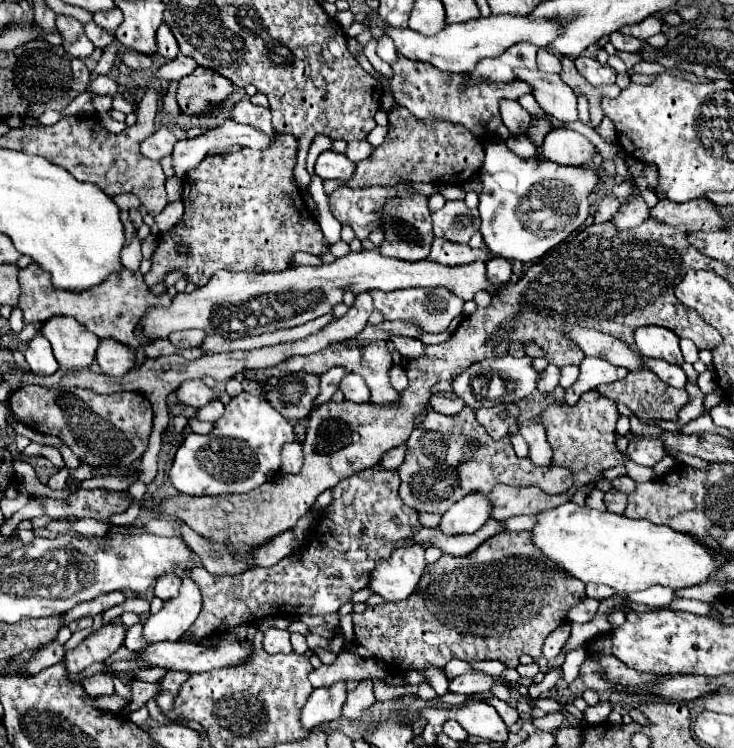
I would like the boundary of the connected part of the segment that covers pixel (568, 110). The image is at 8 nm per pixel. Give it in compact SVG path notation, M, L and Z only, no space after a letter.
M526 68L514 70L514 78L518 82L524 82L532 88L532 96L540 104L540 108L554 118L562 122L574 122L578 120L576 110L576 96L566 86L558 74L546 74L546 72L532 72Z

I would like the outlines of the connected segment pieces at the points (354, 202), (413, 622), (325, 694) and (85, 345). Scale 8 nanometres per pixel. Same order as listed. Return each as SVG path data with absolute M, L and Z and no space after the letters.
M340 186L328 194L328 204L334 218L340 224L352 226L356 238L364 240L372 232L372 226L382 226L384 204L390 198L398 198L396 186Z
M502 532L490 540L486 540L482 546L478 546L478 550L474 550L472 554L466 556L442 556L438 562L428 564L426 572L422 574L416 590L402 602L384 602L372 608L366 608L360 614L354 614L354 634L356 634L356 642L362 644L366 650L370 650L374 654L374 658L384 660L390 668L396 670L422 670L424 664L436 664L438 668L444 668L448 660L458 658L464 662L476 662L476 660L498 660L502 664L506 664L508 668L516 668L518 660L522 654L528 654L532 658L542 656L542 644L548 638L548 634L552 630L556 630L558 626L562 626L568 620L568 610L572 606L576 606L580 600L584 598L584 582L580 582L578 578L566 574L564 570L556 568L554 564L550 564L550 560L532 544L532 532Z
M338 682L326 688L316 688L306 706L302 708L302 726L310 732L312 728L324 726L342 716L342 708L346 704L346 682Z
M50 318L42 324L60 370L88 370L96 358L100 338L88 332L76 318Z

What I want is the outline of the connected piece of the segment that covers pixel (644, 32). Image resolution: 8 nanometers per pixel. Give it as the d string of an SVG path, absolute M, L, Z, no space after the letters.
M650 16L638 24L632 24L632 26L622 26L618 32L622 32L624 36L634 36L634 38L650 38L654 34L660 34L662 32L662 20L658 16Z

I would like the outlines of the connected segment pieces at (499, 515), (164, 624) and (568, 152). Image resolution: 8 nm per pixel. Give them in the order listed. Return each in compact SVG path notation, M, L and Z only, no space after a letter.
M498 484L488 494L490 504L492 504L490 516L494 520L506 520L506 518L520 516L520 514L538 514L542 510L552 510L560 506L562 502L570 500L570 496L572 492L570 494L546 494L544 490L530 488L530 486L514 488L514 486Z
M190 570L182 576L182 586L176 598L168 600L158 614L150 614L144 622L144 638L148 642L180 640L182 634L194 624L202 608L198 584L190 578Z
M570 128L550 130L540 148L542 158L562 166L588 166L594 152L594 144Z

